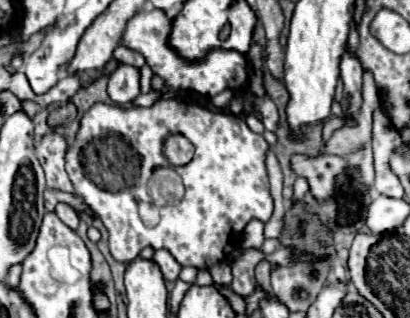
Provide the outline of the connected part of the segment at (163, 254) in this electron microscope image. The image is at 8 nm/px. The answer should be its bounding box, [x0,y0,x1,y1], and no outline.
[154,249,180,281]

